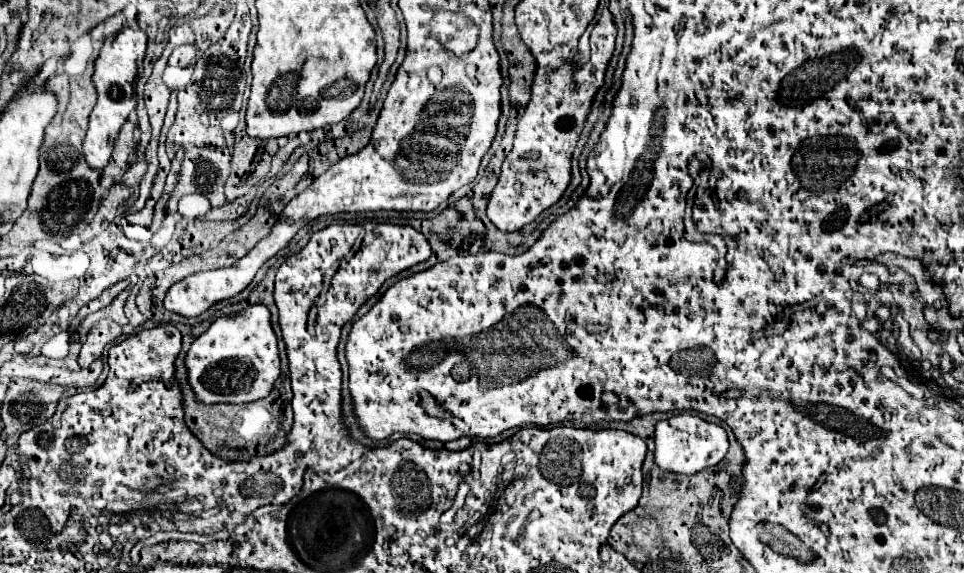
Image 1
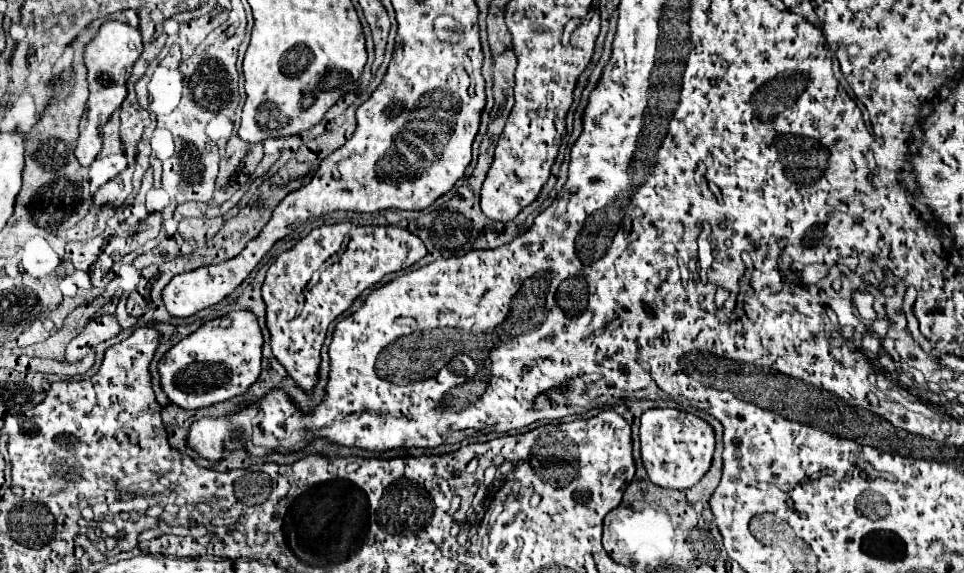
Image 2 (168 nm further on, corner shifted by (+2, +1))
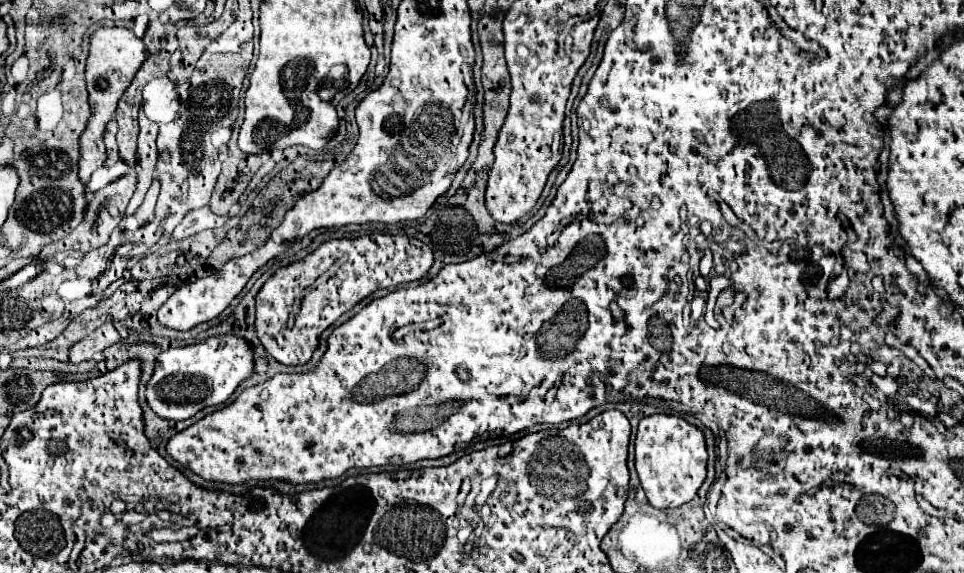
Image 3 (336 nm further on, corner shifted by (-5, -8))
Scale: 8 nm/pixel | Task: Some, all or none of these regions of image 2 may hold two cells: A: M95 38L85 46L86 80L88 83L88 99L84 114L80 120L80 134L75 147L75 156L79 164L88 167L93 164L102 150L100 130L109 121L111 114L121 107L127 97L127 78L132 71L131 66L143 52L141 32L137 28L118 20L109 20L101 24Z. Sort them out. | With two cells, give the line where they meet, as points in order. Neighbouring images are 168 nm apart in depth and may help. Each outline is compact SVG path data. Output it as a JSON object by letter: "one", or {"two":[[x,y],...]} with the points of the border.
{"A":"one"}

